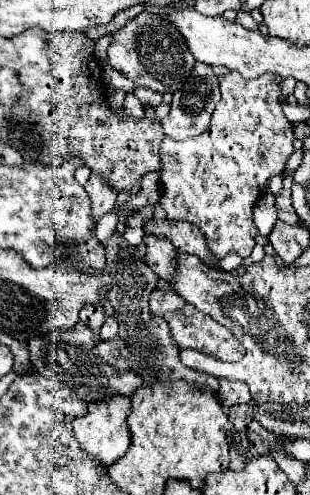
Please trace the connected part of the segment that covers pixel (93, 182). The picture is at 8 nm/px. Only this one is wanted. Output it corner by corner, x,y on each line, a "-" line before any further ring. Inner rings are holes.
93,174
89,178
89,182
85,184
85,190
89,192
91,196
91,202
93,202
93,220
97,222
103,214
111,212
113,206
115,206
115,200
117,200
117,190
111,188
107,182
103,182
101,174

